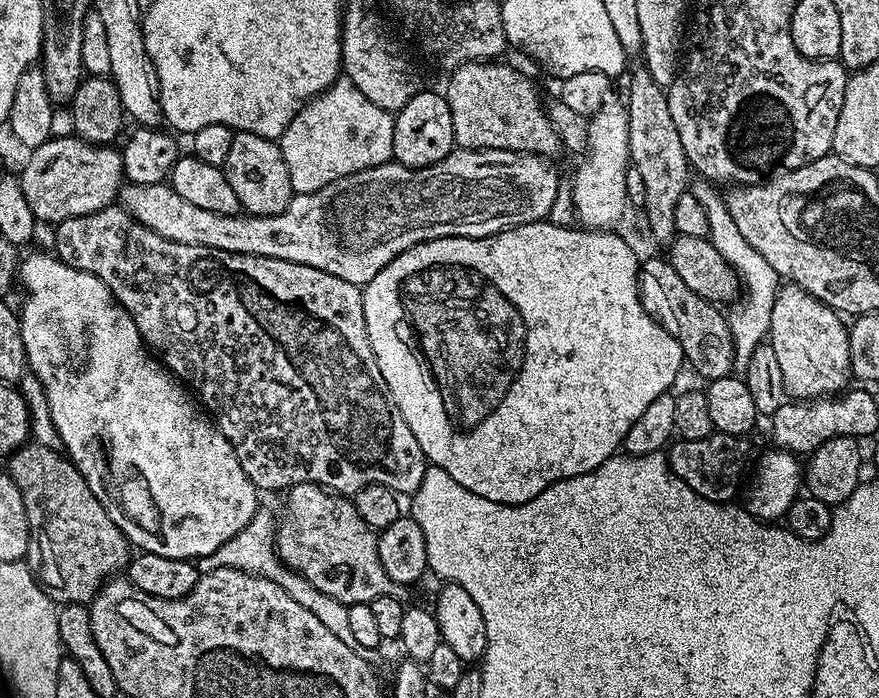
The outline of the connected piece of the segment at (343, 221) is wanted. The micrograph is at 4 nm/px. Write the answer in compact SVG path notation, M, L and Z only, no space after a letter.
M462 148L453 150L437 164L425 168L407 168L405 164L389 162L338 178L330 182L330 186L322 186L322 190L293 195L286 210L273 216L214 214L214 210L202 210L186 202L186 198L175 192L168 182L125 183L118 200L139 224L167 240L190 246L210 246L214 250L247 256L269 256L275 260L326 270L326 274L334 274L346 282L363 286L374 278L374 274L378 274L378 270L382 270L382 266L394 262L398 254L410 250L415 244L447 236L496 236L523 224L548 220L555 195L562 185L562 180L556 177L555 170L548 164L551 163L545 157L529 156L527 152Z

